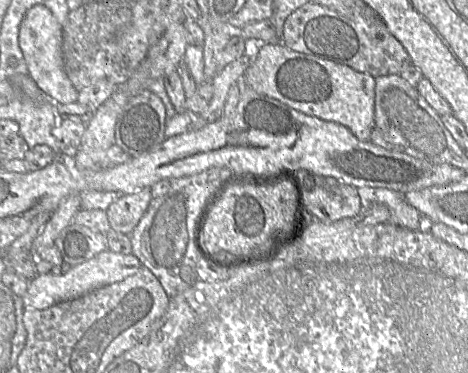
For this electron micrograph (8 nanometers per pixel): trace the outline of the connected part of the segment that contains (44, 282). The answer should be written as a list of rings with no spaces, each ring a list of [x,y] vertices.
[[[105,250],[88,261],[71,267],[60,275],[50,273],[37,275],[29,281],[25,295],[22,297],[25,307],[46,309],[55,304],[81,297],[100,287],[116,283],[135,274],[142,267],[139,259],[131,254],[120,254]]]

